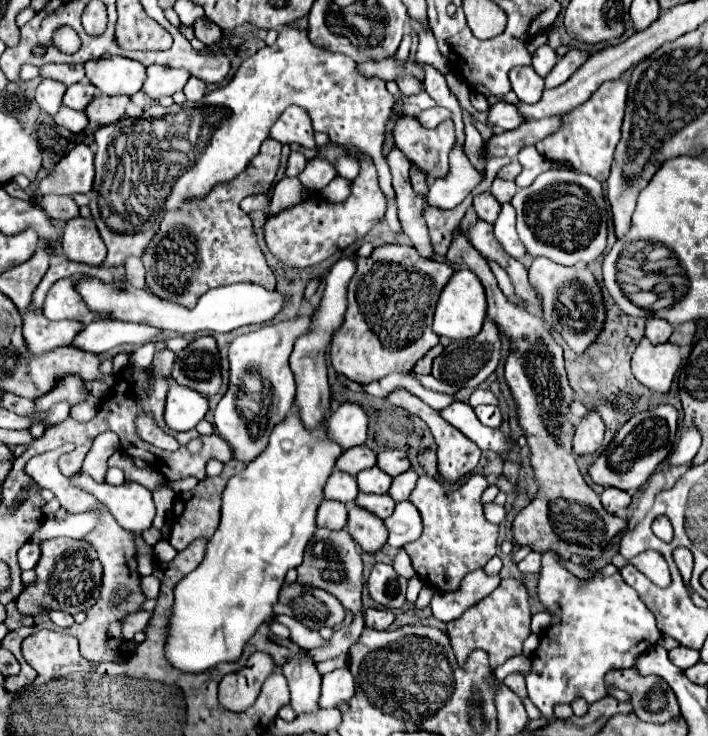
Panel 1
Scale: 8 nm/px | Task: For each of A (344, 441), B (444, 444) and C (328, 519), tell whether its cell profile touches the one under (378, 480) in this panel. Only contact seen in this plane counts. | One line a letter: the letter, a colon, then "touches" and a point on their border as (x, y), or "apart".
A: apart
B: apart
C: apart

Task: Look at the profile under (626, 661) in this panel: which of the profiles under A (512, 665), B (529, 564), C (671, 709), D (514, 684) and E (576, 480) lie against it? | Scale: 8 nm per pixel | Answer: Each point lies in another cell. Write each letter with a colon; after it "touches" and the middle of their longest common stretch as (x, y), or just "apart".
A: touches (531, 666)
B: touches (540, 562)
C: touches (611, 670)
D: touches (526, 688)
E: touches (550, 550)

